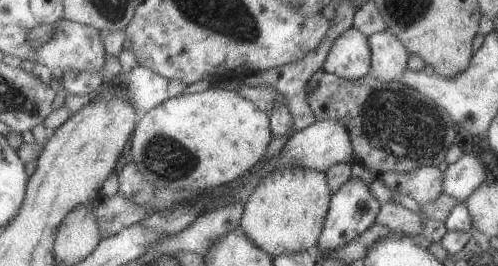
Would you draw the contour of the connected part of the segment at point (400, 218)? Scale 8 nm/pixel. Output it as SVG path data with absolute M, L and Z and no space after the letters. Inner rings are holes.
M392 200L380 205L375 222L383 226L389 226L391 230L401 230L401 232L411 236L423 232L421 216Z

